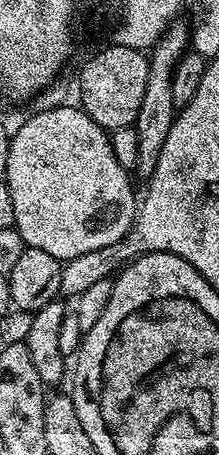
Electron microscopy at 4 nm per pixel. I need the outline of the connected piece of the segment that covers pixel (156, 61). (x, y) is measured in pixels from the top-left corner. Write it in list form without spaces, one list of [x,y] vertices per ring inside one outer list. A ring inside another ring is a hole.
[[[183,20],[168,26],[167,31],[155,41],[149,51],[149,85],[145,88],[145,97],[141,100],[141,112],[137,112],[135,131],[139,141],[137,164],[133,171],[134,177],[146,180],[153,176],[157,168],[157,156],[161,156],[161,147],[169,137],[169,128],[173,128],[177,108],[173,104],[173,72],[189,49],[189,26]]]

